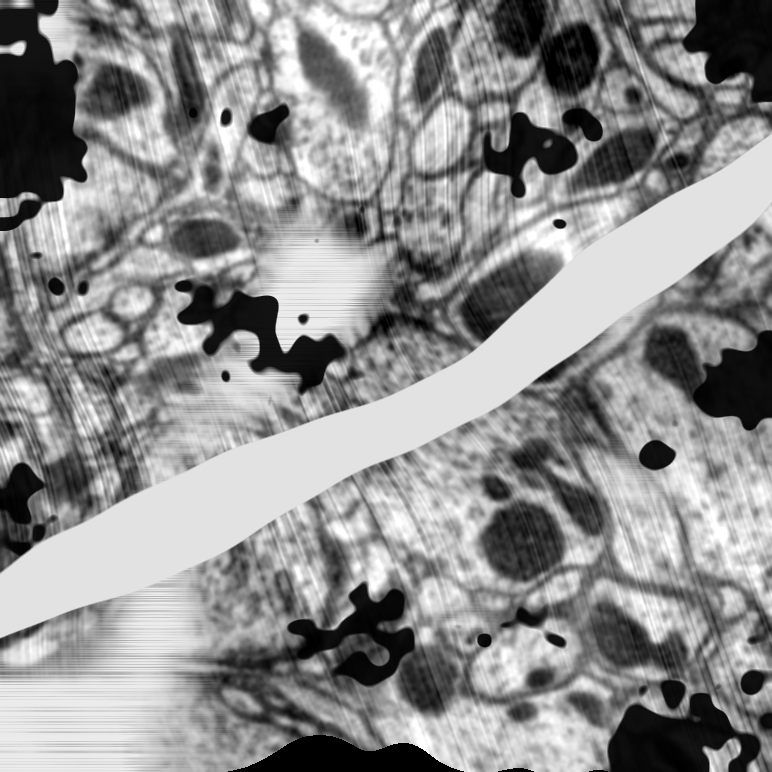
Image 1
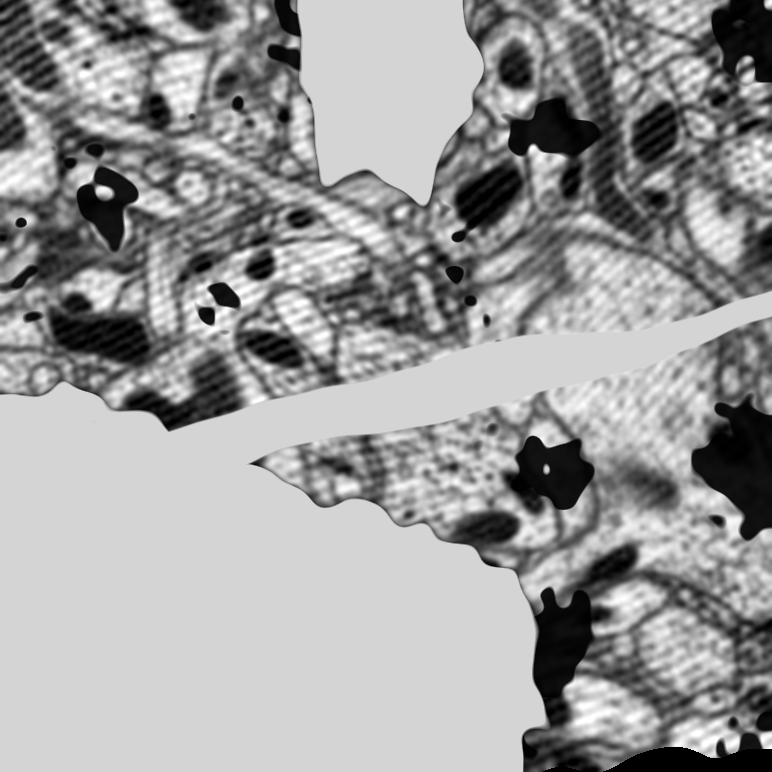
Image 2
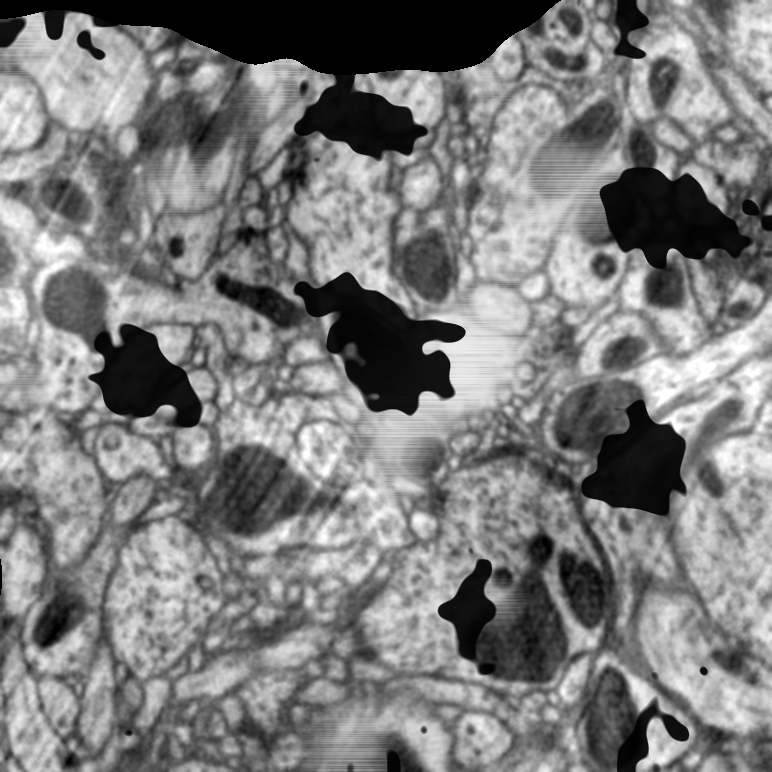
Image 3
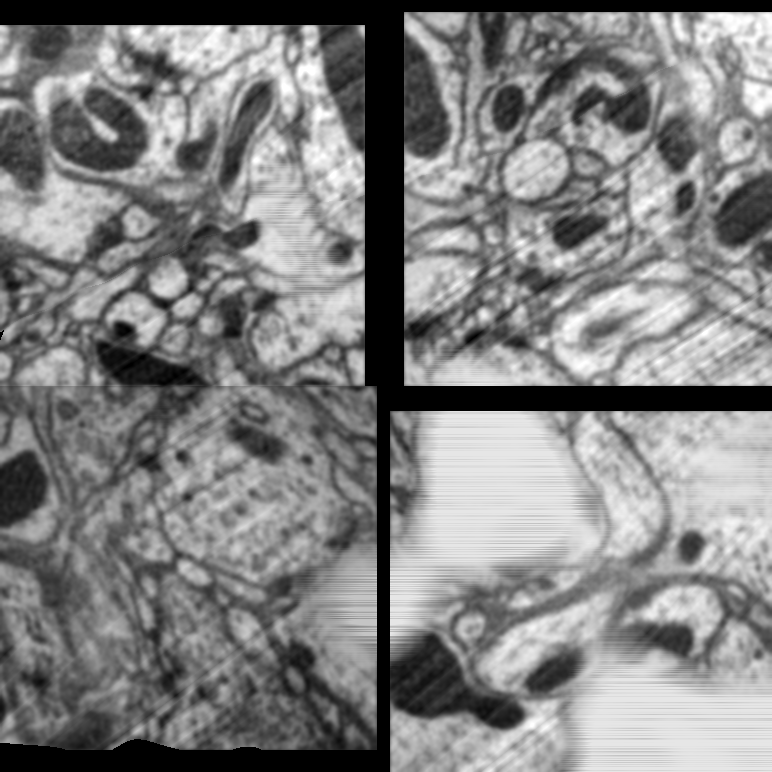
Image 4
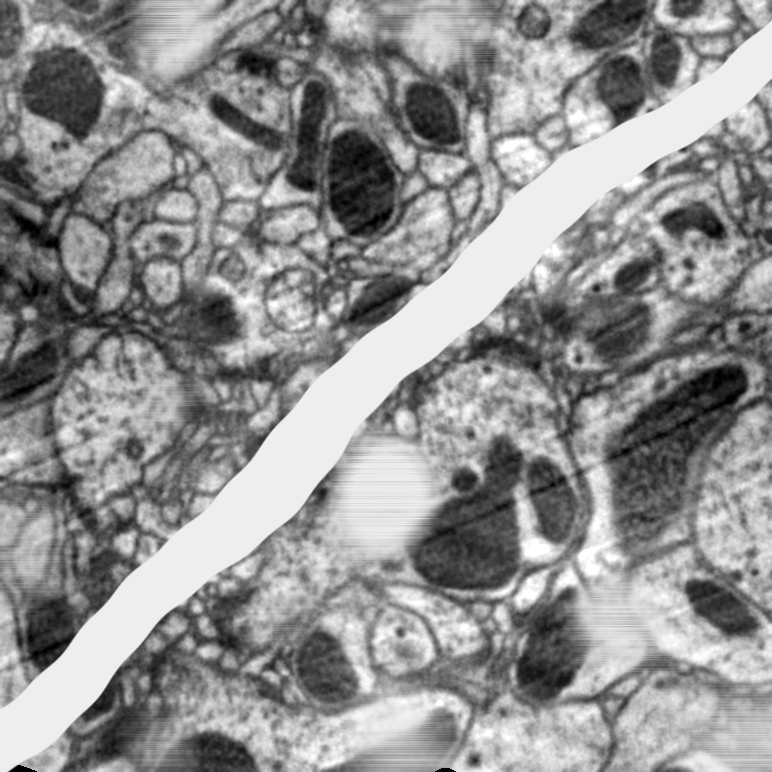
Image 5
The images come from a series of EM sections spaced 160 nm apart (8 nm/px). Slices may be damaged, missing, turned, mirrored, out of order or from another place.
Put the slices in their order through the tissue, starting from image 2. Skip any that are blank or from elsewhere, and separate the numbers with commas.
2, 4, 1, 3, 5

